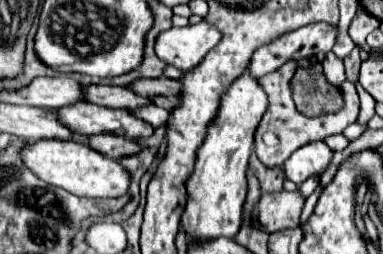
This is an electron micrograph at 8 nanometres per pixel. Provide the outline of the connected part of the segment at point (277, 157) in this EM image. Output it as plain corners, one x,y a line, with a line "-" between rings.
291,61
291,63
285,63
285,67
269,73
269,75
263,75
259,79
263,91
269,97
269,109
263,115
263,119
257,127
257,133
255,133
255,153
261,159
261,163
265,163
267,167
283,167
285,159
289,159
289,155
293,151
297,151
299,147
303,147
309,141
317,141
317,139
325,139
335,133
343,133
343,129
347,125
351,125
359,115
359,95
355,91
355,85
349,79
341,85
341,87
345,87
345,107
339,113
321,115
315,119
301,115
295,109
295,103
291,97
291,87
289,87
289,81
291,81
295,69
297,69
297,61

